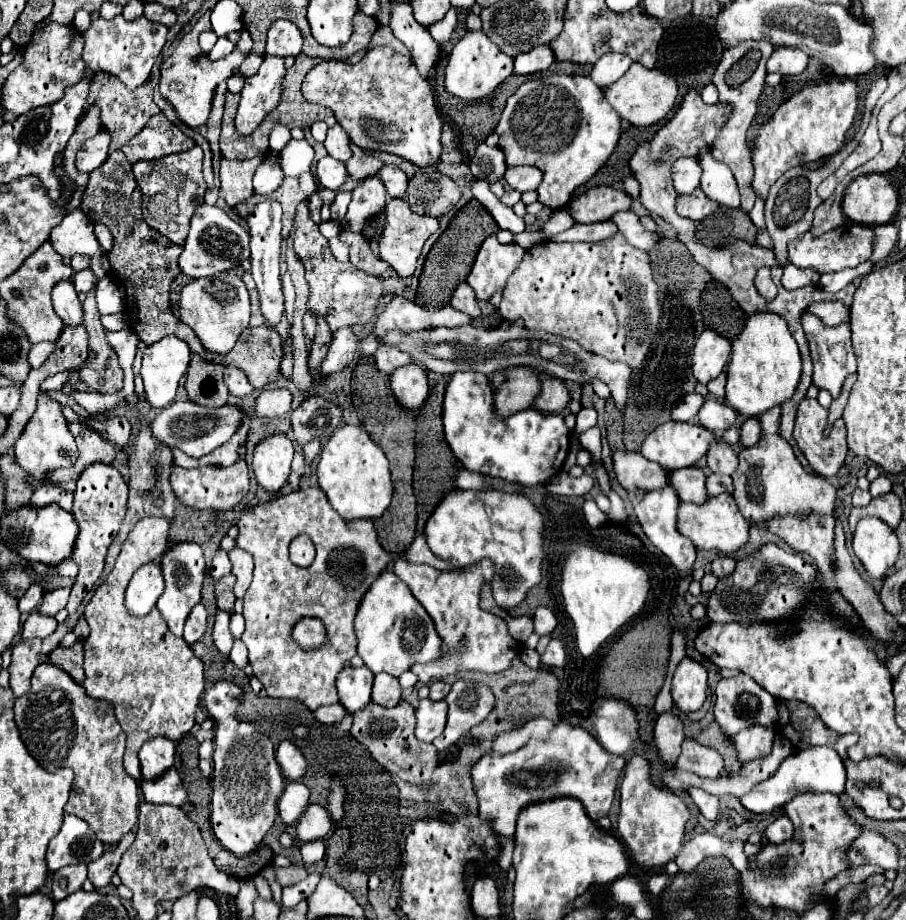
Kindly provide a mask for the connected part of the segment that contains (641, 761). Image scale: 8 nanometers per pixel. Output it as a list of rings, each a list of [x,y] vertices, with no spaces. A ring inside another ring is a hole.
[[[637,754],[631,756],[631,760],[627,762],[625,776],[619,786],[621,806],[619,806],[619,818],[617,818],[617,832],[627,844],[627,848],[631,848],[631,854],[637,866],[647,868],[651,872],[661,872],[671,860],[677,858],[683,846],[689,808],[671,790],[655,786],[651,782],[650,770],[648,761]]]

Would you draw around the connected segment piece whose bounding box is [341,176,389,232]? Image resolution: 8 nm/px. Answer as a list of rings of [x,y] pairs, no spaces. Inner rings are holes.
[[[369,176],[357,184],[353,190],[353,200],[343,218],[343,228],[351,232],[361,232],[367,218],[379,214],[387,204],[387,190],[377,176]]]

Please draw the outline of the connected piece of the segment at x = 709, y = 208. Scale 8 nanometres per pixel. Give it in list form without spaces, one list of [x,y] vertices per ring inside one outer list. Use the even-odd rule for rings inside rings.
[[[697,188],[689,196],[679,196],[677,198],[677,214],[683,216],[683,218],[697,220],[697,222],[705,220],[707,216],[711,216],[717,210],[717,206],[719,204],[709,200],[701,188]]]

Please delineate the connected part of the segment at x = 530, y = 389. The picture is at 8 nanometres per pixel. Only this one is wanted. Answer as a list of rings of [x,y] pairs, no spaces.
[[[517,366],[505,370],[507,382],[495,390],[495,408],[501,416],[509,416],[517,410],[531,408],[533,398],[539,392],[539,372],[533,368]]]

